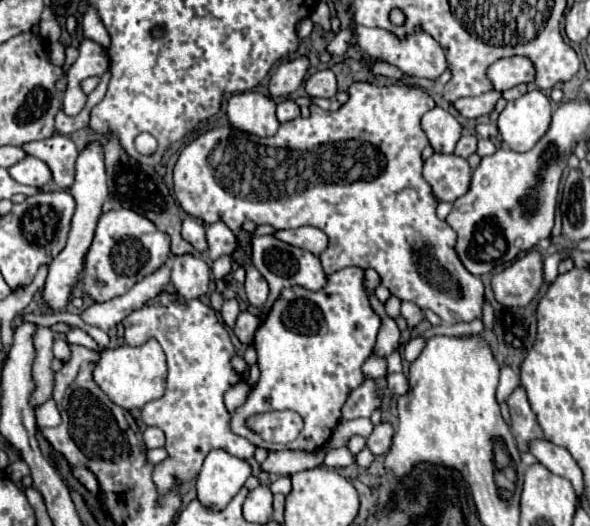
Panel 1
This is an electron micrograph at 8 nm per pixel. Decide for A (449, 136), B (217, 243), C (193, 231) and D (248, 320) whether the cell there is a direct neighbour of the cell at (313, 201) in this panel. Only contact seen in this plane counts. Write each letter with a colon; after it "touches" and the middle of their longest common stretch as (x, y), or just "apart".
A: touches (420, 123)
B: touches (224, 223)
C: touches (195, 217)
D: apart

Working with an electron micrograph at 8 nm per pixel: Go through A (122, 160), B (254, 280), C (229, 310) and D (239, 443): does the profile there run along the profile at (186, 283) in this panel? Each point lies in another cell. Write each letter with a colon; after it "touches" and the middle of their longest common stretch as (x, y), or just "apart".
A: touches (187, 252)
B: apart
C: apart
D: touches (184, 296)

